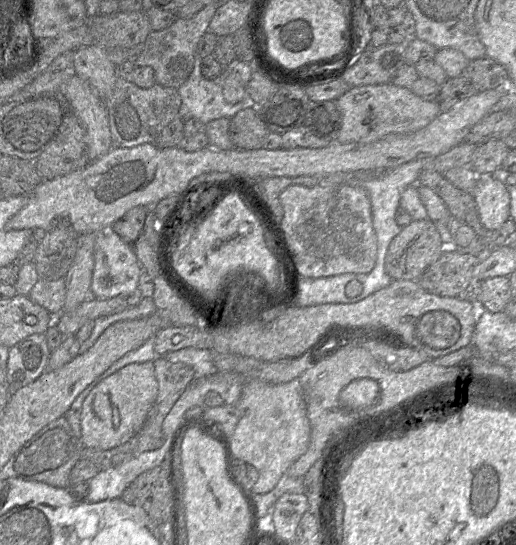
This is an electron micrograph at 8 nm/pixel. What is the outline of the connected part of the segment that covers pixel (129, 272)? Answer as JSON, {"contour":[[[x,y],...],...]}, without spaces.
{"contour":[[[107,230],[96,234],[94,260],[90,297],[108,299],[137,292],[143,267],[138,260],[133,245],[124,241],[116,232]]]}

